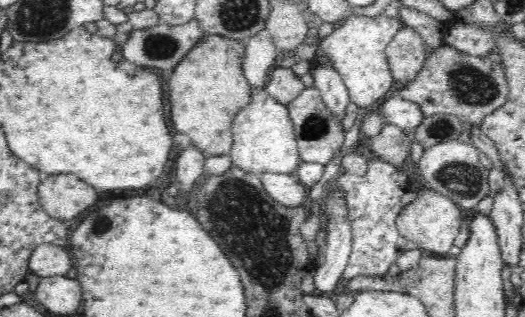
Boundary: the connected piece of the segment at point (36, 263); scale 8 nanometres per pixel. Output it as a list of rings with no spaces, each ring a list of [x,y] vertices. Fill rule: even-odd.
[[[42,243],[28,255],[26,265],[28,265],[29,274],[40,278],[67,276],[70,270],[70,259],[62,245]]]

